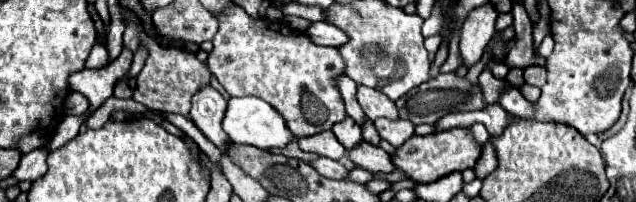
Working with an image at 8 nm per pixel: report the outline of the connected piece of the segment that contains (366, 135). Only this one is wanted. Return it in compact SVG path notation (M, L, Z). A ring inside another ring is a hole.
M366 119L365 123L361 126L363 139L366 142L372 143L373 145L379 146L381 137L375 129L373 122Z

